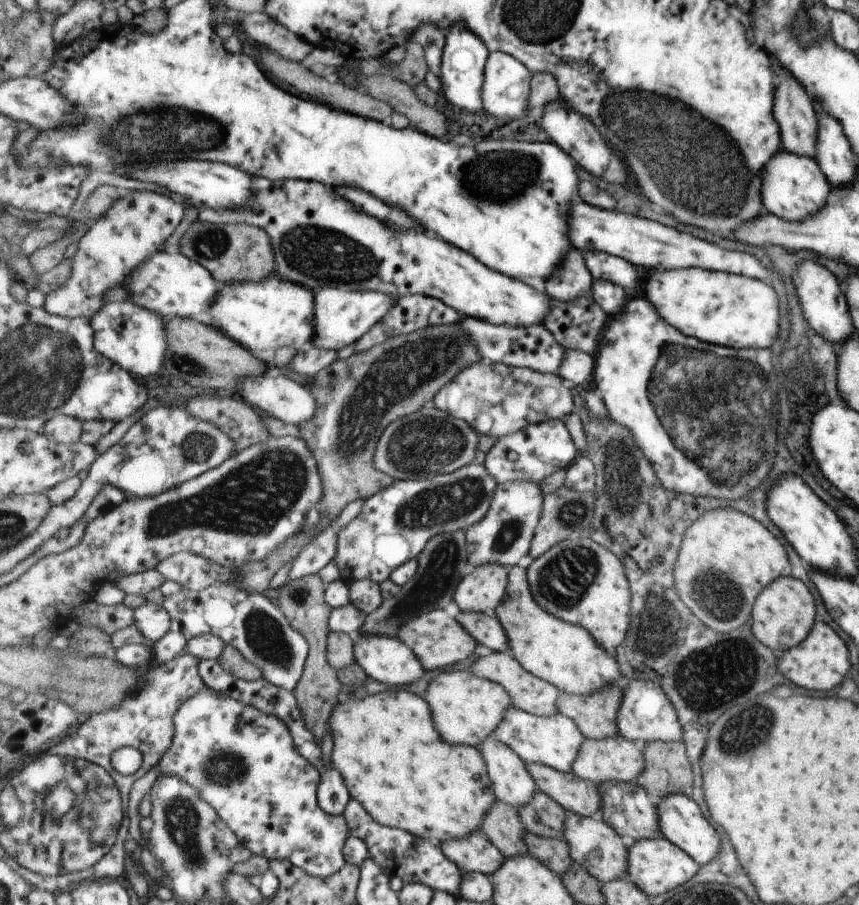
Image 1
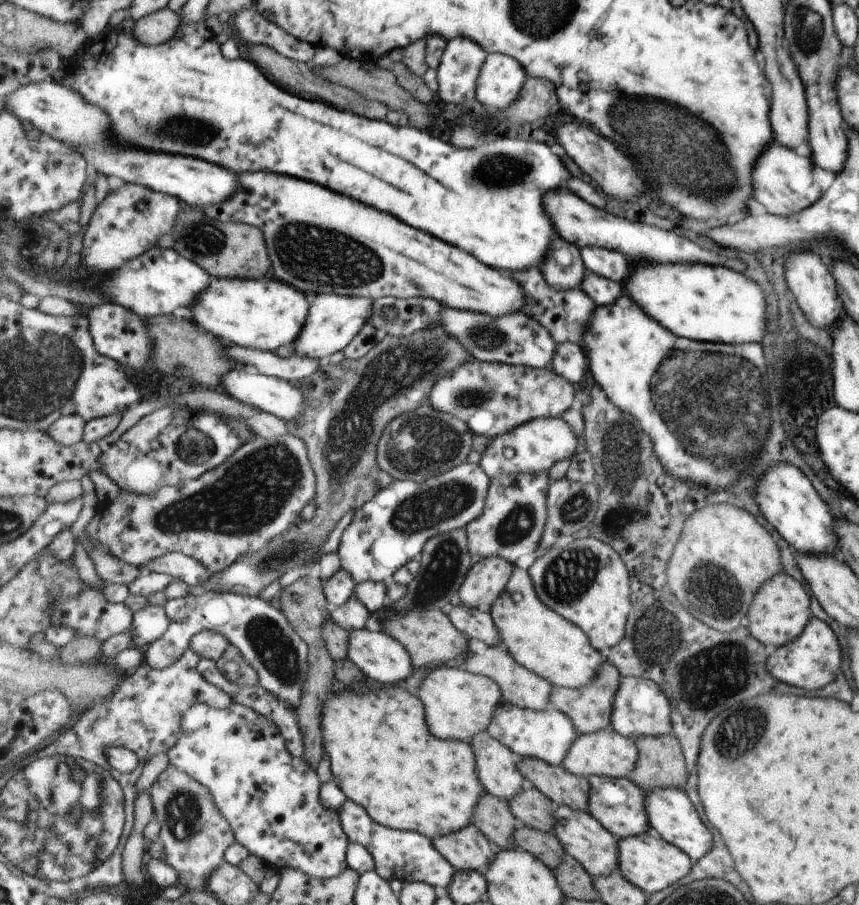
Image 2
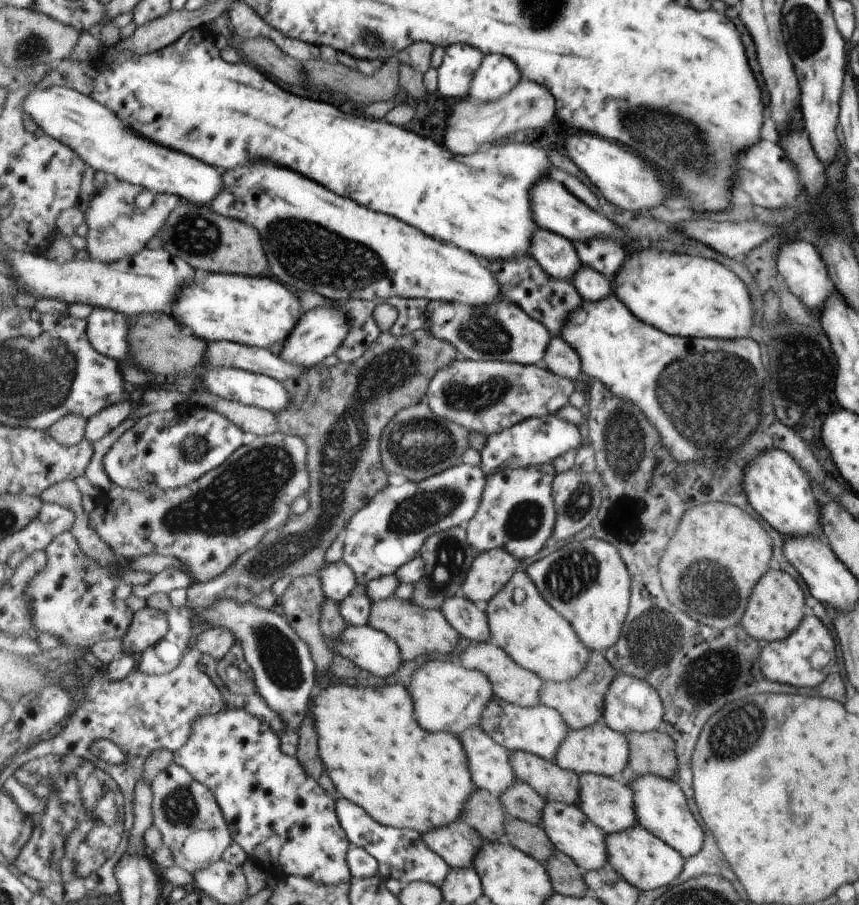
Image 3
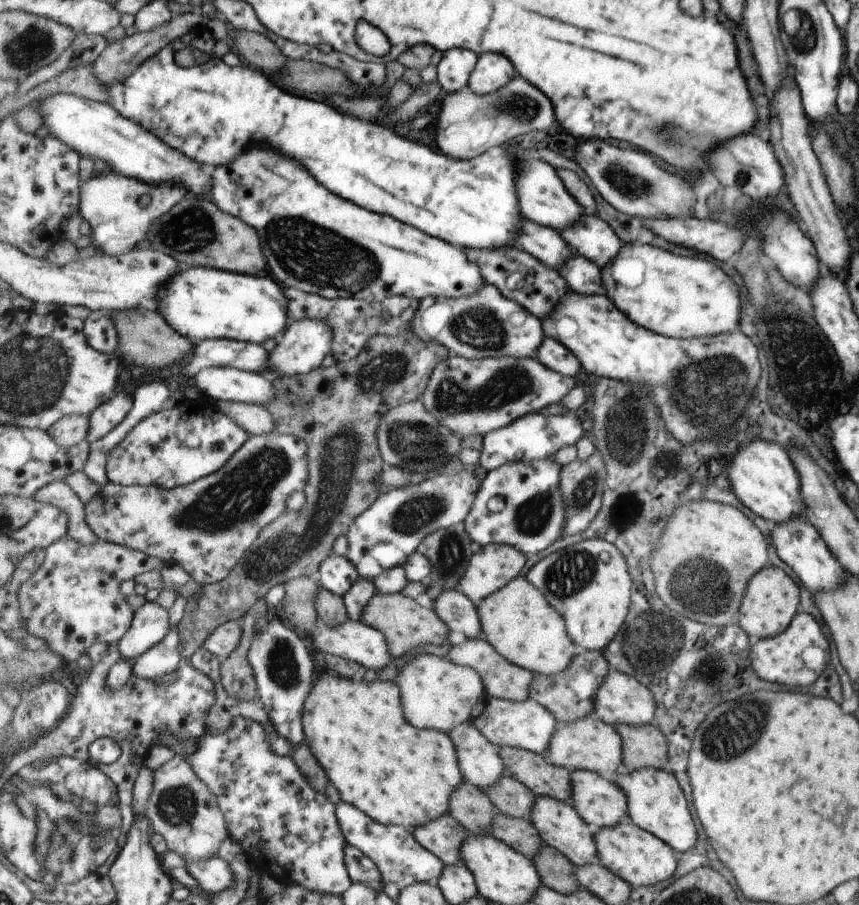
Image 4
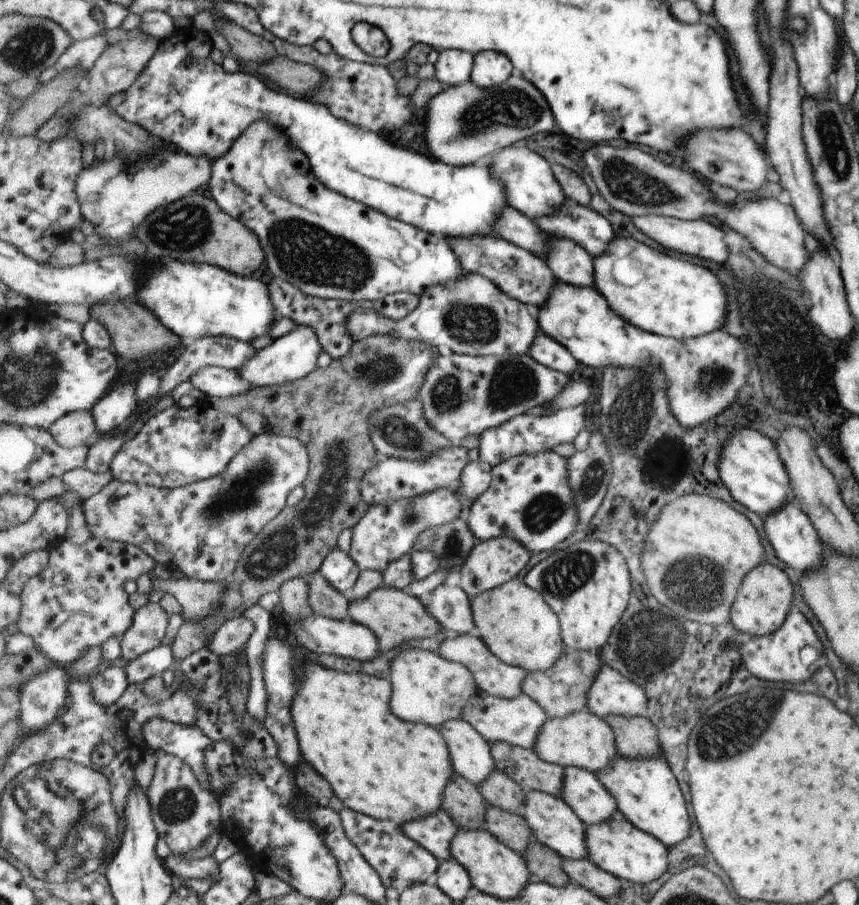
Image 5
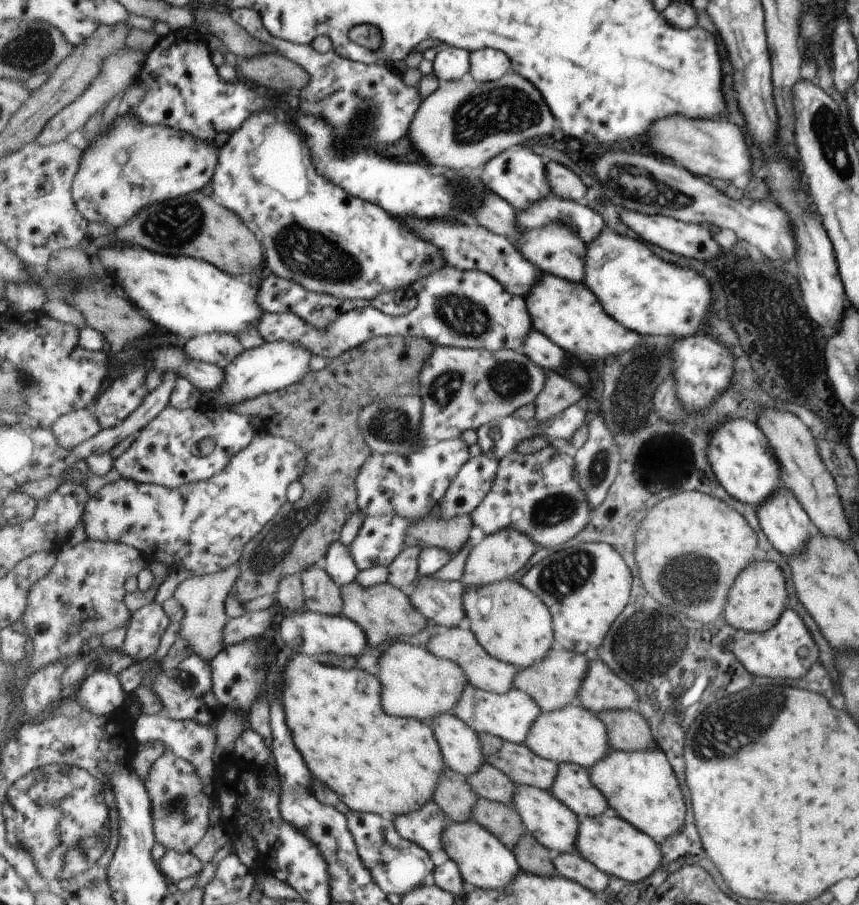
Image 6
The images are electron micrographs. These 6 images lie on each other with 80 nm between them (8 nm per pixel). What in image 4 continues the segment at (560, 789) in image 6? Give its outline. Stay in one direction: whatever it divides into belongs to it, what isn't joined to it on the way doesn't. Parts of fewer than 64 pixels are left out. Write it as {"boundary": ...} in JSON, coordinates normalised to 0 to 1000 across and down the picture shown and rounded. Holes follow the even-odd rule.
{"boundary":[[[667,852],[667,885],[676,903],[692,916],[716,915],[732,902],[732,880],[717,864],[709,864],[693,853]]]}

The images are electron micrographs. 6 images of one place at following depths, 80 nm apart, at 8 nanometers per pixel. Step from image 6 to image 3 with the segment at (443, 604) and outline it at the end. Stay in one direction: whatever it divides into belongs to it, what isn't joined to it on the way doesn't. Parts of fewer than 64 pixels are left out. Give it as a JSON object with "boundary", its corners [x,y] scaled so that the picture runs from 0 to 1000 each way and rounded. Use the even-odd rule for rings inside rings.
{"boundary":[[[536,655],[527,661],[523,661],[523,663],[518,663],[518,670],[513,674],[520,686],[539,705],[555,710],[570,709],[569,681],[565,675],[560,676],[539,656]]]}

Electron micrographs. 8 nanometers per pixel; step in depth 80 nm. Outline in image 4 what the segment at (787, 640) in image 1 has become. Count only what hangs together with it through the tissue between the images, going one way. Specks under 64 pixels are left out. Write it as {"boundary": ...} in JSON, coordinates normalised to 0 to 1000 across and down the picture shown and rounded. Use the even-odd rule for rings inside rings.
{"boundary":[[[893,624],[888,630],[875,636],[871,650],[863,662],[861,672],[858,675],[856,690],[860,692],[867,704],[878,707],[899,706],[917,696],[922,685],[927,683],[925,672],[930,667],[930,650],[925,643],[907,630]]]}

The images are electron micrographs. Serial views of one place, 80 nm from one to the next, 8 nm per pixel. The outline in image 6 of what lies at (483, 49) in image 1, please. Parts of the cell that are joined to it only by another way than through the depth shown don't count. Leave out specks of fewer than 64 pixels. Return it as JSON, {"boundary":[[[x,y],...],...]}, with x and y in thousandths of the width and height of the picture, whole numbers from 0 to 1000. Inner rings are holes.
{"boundary":[[[510,53],[505,66],[505,81],[515,91],[522,88],[537,88],[544,81],[548,80],[549,64],[547,57],[537,53]]]}

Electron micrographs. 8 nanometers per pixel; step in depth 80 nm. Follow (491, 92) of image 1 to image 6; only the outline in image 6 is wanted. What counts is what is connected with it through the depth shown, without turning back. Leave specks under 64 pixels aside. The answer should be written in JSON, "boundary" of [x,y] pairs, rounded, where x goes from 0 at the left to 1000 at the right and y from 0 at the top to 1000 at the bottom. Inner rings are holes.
{"boundary":[[[555,55],[547,59],[549,64],[548,82],[561,92],[574,91],[587,85],[596,73],[596,66],[583,55]]]}

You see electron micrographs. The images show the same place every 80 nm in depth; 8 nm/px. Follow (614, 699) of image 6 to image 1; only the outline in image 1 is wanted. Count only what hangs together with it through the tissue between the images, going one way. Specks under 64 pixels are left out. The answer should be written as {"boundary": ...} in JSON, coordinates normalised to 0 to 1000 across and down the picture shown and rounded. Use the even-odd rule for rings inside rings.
{"boundary":[[[732,751],[732,760],[726,765],[723,787],[721,787],[722,811],[731,818],[745,823],[750,820],[783,820],[793,819],[794,804],[787,785],[776,771],[776,767],[767,757],[758,752]]]}

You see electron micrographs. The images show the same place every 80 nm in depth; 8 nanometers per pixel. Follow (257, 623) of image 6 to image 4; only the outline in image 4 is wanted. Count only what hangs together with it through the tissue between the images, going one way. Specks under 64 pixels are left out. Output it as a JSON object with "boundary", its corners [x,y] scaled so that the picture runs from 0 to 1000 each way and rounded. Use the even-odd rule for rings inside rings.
{"boundary":[[[282,685],[260,690],[256,694],[253,694],[251,698],[247,699],[247,703],[239,707],[237,716],[250,723],[256,733],[262,731],[281,710],[284,692]]]}

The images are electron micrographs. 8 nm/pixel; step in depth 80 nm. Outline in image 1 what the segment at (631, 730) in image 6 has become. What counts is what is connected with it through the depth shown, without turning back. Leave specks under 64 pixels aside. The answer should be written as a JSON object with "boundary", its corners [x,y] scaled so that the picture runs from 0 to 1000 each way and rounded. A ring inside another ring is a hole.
{"boundary":[[[793,819],[750,820],[751,851],[740,864],[761,885],[774,880],[799,877],[804,872],[806,853]]]}

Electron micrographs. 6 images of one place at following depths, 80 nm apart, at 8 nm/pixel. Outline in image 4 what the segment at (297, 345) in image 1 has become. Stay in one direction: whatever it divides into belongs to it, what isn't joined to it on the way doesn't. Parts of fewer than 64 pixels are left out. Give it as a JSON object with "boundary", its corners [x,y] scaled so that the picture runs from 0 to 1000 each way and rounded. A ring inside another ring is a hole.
{"boundary":[[[239,294],[214,295],[214,299],[201,309],[201,314],[197,314],[192,323],[187,323],[185,343],[197,354],[197,358],[210,369],[218,371],[225,380],[235,376],[264,373],[305,381],[325,368],[328,371],[341,355],[336,349],[336,329],[332,327],[329,316],[317,305],[302,307]]]}

